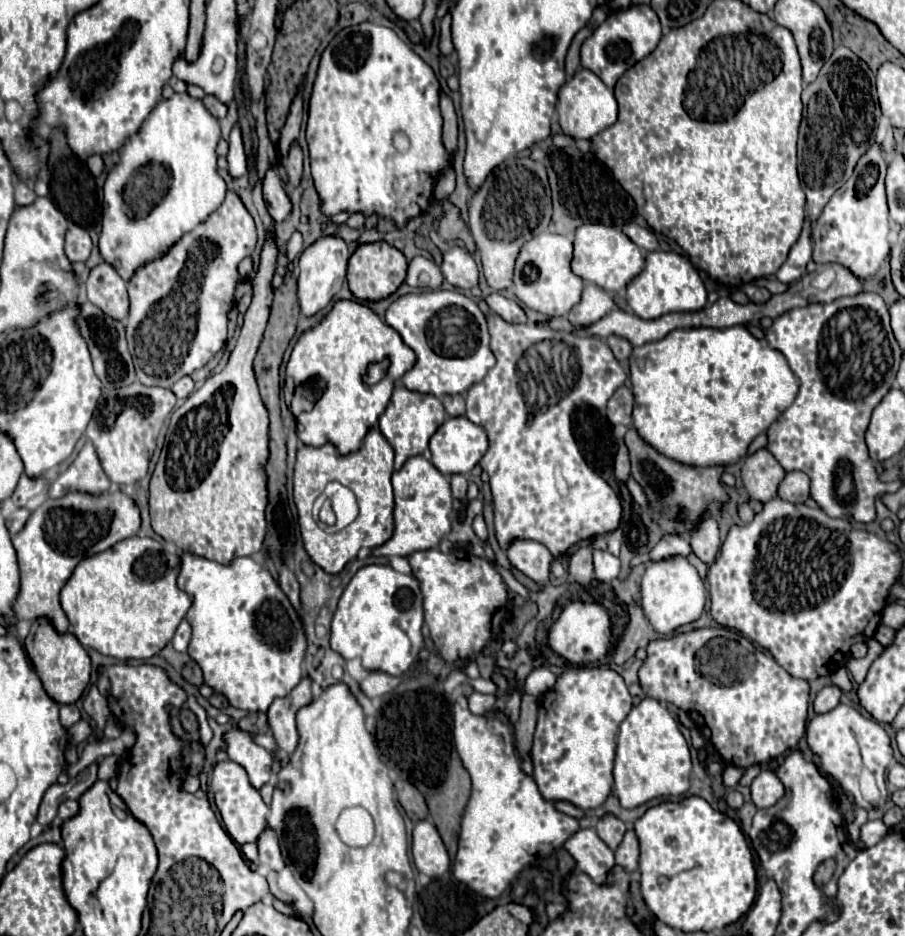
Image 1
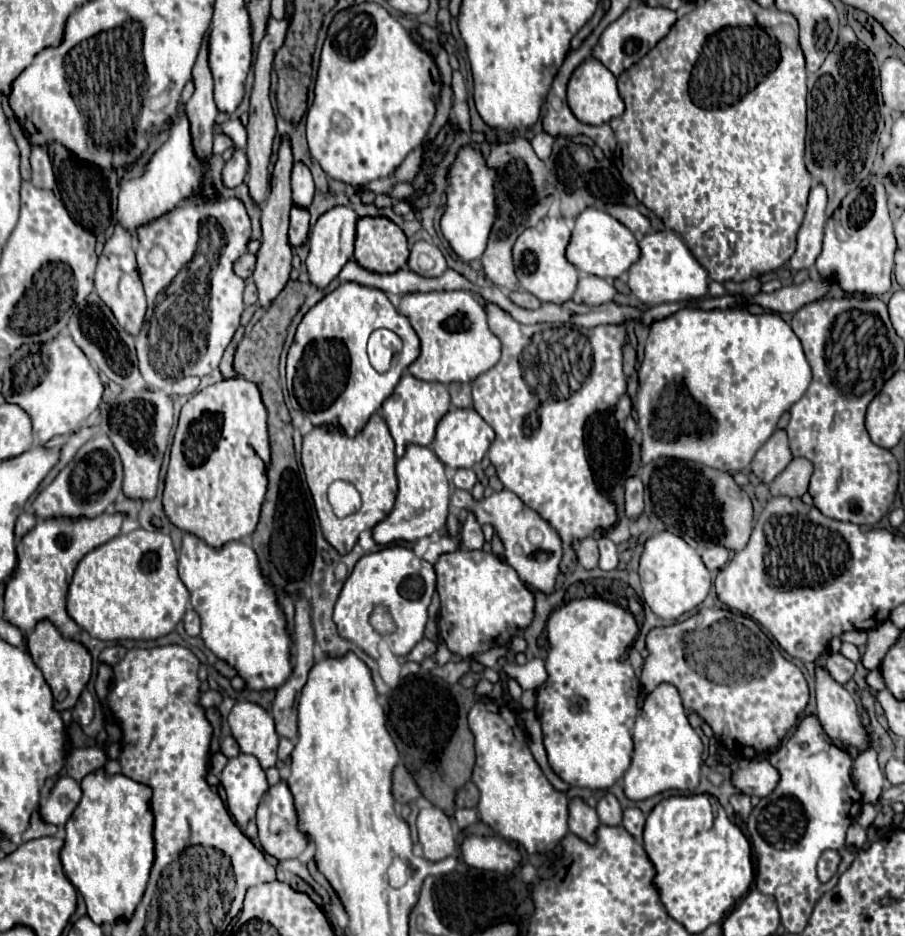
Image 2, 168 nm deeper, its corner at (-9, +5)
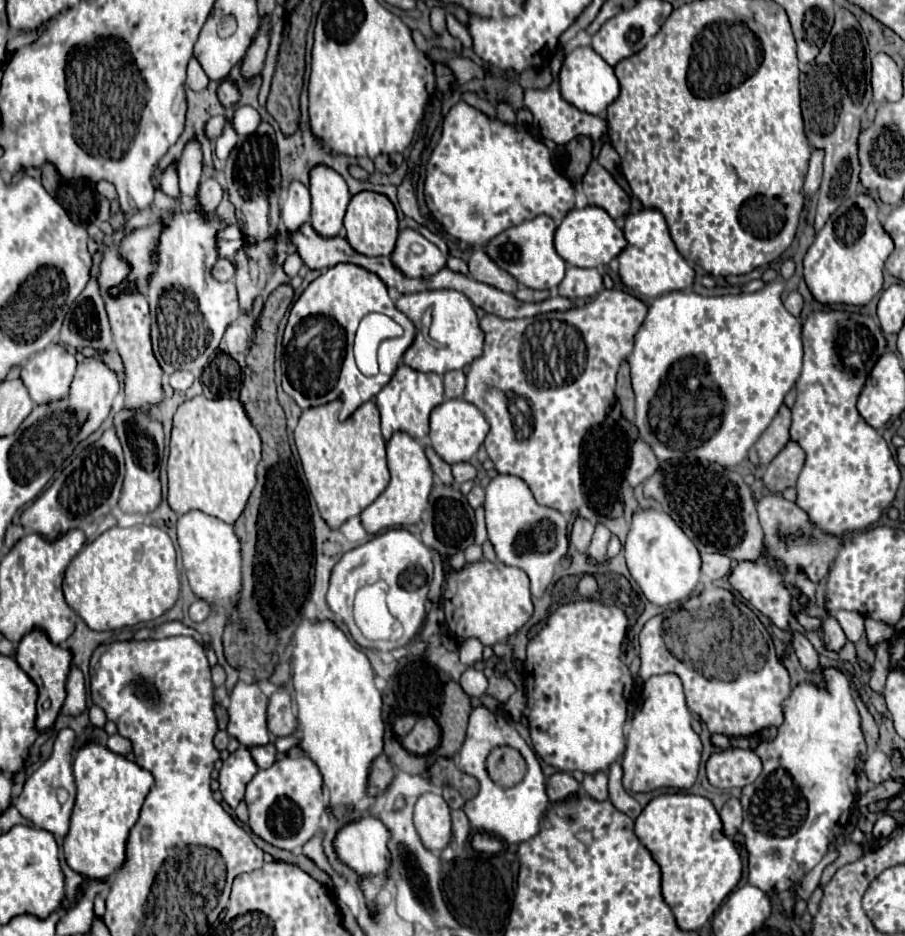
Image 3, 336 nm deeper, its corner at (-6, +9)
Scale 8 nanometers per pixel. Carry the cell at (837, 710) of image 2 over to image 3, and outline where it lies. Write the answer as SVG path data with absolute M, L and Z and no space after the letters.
M793 633L793 647L795 647L795 653L797 653L801 665L809 673L815 673L819 669L819 653L813 649L813 645L809 643L809 639L805 635Z

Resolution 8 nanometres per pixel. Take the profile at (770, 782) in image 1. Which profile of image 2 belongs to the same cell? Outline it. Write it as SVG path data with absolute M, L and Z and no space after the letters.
M740 759L732 771L732 785L756 797L766 797L778 783L778 771L766 759Z

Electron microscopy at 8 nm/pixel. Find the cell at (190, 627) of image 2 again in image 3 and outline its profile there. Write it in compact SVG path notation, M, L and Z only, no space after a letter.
M199 599L189 607L189 617L191 617L191 621L197 621L197 623L205 621L209 613L211 613L211 607L205 601L199 601Z

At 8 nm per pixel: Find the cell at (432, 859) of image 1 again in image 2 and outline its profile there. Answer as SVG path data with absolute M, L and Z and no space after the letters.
M424 807L418 813L418 839L424 847L424 857L430 861L440 861L456 851L454 831L448 815L438 807Z

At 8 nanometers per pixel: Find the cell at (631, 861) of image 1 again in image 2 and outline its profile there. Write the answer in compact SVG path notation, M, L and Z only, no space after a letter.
M628 807L628 809L624 809L624 813L622 813L622 827L624 827L630 835L642 839L644 823L646 823L646 817L644 817L644 813L642 813L638 807Z

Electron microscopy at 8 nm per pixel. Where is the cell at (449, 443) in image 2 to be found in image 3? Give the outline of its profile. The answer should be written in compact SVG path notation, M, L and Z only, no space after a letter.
M447 399L443 401L443 405L437 405L431 413L431 433L429 433L431 447L449 465L469 461L483 445L487 431L489 423L485 421L483 413L465 399Z

